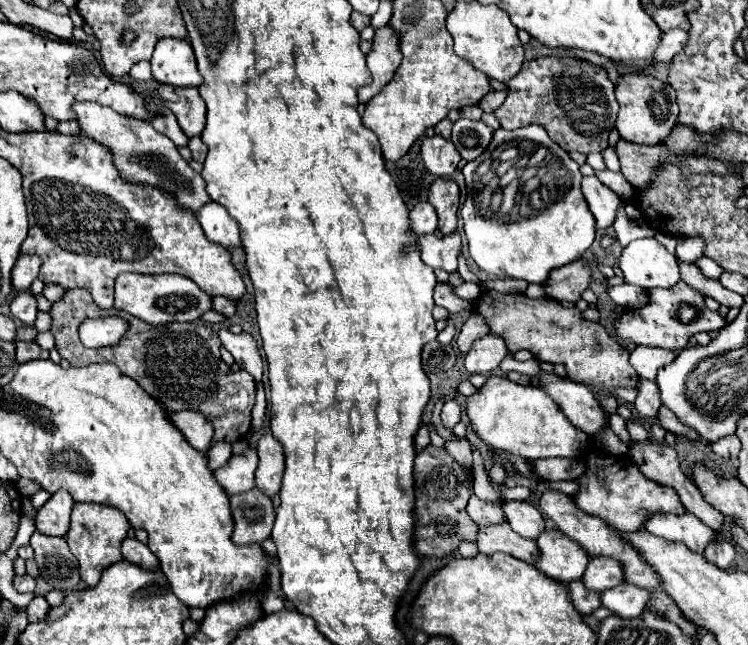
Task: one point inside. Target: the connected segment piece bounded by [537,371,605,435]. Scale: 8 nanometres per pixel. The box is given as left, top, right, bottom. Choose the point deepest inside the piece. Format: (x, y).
(576, 400)

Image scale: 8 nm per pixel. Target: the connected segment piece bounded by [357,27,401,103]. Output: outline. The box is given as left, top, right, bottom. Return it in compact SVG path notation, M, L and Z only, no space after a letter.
M389 27L377 29L373 37L373 49L367 55L367 67L373 75L373 83L359 89L359 101L367 103L373 95L381 91L383 85L395 75L397 67L401 65L401 53L399 53L399 39L397 33Z

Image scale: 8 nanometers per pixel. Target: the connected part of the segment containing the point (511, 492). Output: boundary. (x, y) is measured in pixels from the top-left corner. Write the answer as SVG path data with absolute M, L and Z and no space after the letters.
M522 486L514 488L506 488L503 493L505 501L519 500L528 501L531 498L532 492L530 489Z

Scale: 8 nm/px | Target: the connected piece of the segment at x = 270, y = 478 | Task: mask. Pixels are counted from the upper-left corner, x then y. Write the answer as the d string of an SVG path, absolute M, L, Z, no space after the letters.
M265 431L263 437L259 439L257 453L259 453L259 467L255 471L255 487L273 499L281 487L285 455L277 439L273 439L271 431Z

